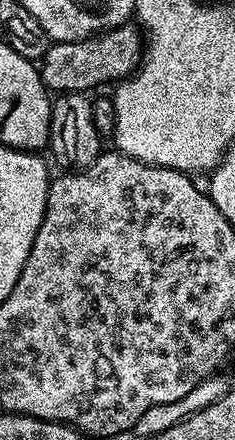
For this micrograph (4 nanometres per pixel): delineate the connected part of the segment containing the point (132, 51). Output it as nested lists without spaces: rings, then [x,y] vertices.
[[[128,22],[119,28],[101,32],[89,40],[52,43],[38,65],[39,74],[43,77],[44,86],[52,93],[74,91],[86,93],[87,88],[95,88],[106,80],[118,82],[132,75],[143,58],[144,47],[145,40],[140,29],[134,23]]]

